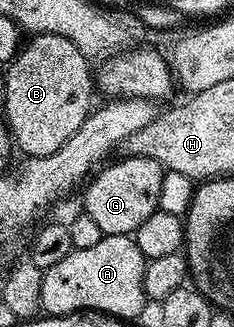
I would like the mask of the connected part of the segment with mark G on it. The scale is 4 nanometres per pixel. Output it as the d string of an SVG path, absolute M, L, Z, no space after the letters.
M125 156L123 160L116 161L113 165L105 164L83 186L83 212L88 213L90 219L94 219L94 223L98 223L106 235L135 234L136 229L142 227L142 223L146 223L146 219L150 219L150 215L162 205L160 192L164 189L164 166L145 157Z

